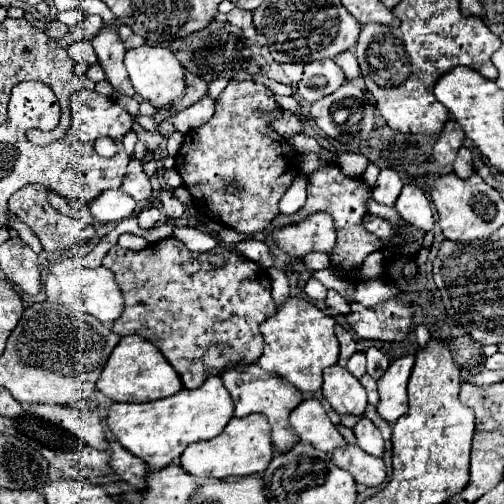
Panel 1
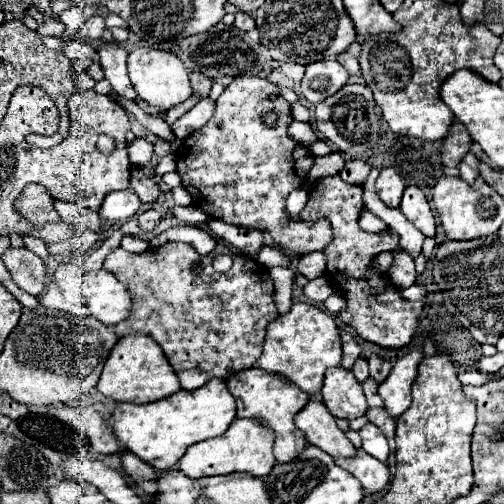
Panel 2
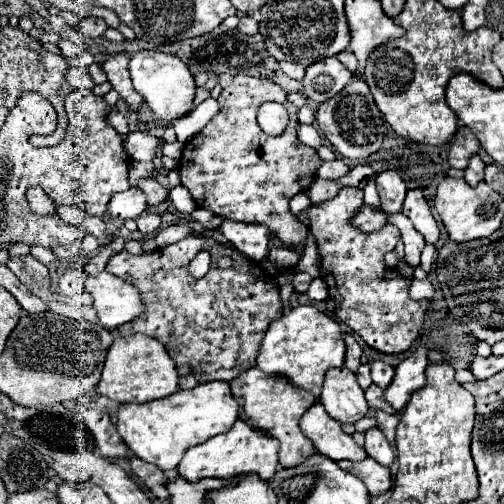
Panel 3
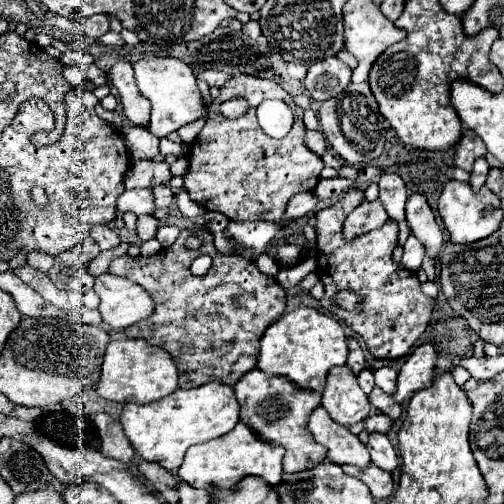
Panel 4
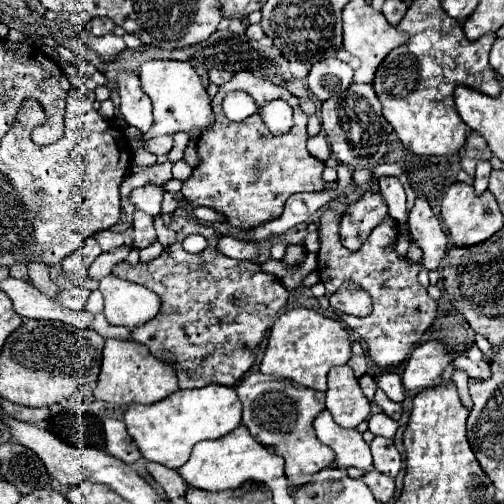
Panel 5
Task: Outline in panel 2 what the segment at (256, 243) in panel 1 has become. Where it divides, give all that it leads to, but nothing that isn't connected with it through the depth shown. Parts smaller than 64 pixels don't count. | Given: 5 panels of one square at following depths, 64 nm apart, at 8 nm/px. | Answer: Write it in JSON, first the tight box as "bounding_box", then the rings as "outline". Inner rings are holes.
{"bounding_box":[256,246,288,268],"outline":[[[262,246],[258,252],[256,252],[256,260],[266,266],[266,268],[272,268],[272,266],[286,266],[288,264],[288,256],[282,254],[278,248],[270,248],[270,246]]]}

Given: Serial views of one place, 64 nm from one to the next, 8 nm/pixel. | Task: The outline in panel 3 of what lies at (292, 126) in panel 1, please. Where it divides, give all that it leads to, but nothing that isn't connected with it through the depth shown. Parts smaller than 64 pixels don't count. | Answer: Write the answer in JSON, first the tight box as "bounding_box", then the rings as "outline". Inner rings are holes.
{"bounding_box":[298,124,322,148],"outline":[[[298,124],[298,140],[310,148],[318,148],[322,144],[318,130],[310,124]]]}

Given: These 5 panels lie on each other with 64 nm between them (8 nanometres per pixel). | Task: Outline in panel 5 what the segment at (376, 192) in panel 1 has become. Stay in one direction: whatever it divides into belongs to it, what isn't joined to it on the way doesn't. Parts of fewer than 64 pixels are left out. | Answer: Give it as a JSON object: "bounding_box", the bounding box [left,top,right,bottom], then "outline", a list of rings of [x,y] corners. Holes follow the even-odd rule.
{"bounding_box":[378,176,406,226],"outline":[[[380,176],[378,184],[380,184],[380,194],[388,204],[388,214],[400,226],[404,226],[406,224],[406,194],[404,194],[404,186],[402,186],[400,178]]]}

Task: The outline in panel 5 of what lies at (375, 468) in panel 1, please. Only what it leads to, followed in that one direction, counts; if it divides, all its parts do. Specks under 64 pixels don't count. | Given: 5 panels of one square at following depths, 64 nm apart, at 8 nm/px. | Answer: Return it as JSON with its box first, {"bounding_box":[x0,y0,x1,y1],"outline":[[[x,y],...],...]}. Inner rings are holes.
{"bounding_box":[360,470,394,502],"outline":[[[370,470],[370,472],[364,472],[360,480],[372,490],[372,494],[378,502],[392,500],[392,496],[394,496],[394,478],[392,476],[386,476],[378,470]]]}

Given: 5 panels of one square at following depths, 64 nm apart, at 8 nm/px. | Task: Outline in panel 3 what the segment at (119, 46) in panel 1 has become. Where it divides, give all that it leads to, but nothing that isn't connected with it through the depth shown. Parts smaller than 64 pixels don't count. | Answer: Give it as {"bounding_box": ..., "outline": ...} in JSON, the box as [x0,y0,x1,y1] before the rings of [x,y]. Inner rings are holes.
{"bounding_box":[102,52,144,110],"outline":[[[118,52],[118,54],[110,54],[106,58],[106,62],[102,64],[104,72],[108,74],[108,82],[112,84],[112,88],[122,96],[122,100],[126,100],[126,104],[132,110],[138,110],[140,104],[144,102],[142,96],[132,88],[132,80],[128,74],[128,60],[130,56],[126,52]]]}

